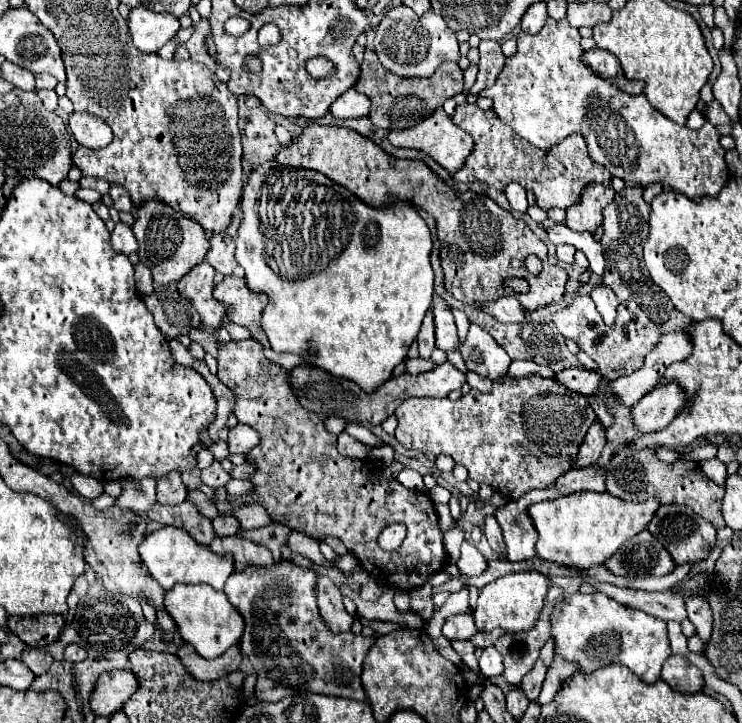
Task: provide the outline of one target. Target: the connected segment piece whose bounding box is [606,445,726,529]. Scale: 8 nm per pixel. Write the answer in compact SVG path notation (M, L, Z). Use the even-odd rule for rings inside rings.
M628 445L620 453L612 455L612 459L608 461L608 471L606 471L606 491L624 501L646 501L648 497L656 497L660 499L660 503L686 505L694 509L694 513L698 513L702 519L712 523L716 529L726 527L724 517L720 513L724 487L708 479L696 461L686 461L686 459L680 459L674 463L660 461L656 457L654 447L632 449Z

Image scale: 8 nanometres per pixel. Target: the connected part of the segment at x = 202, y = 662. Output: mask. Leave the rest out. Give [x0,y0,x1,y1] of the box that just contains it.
[176,645,242,681]

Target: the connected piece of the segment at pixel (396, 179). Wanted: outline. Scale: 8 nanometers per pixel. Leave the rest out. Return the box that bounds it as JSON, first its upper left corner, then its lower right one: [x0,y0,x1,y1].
[276,123,568,311]

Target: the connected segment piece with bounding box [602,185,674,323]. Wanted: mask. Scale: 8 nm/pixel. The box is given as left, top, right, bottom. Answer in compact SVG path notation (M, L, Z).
M642 185L624 187L624 191L616 193L612 203L604 209L602 247L604 247L606 271L602 275L604 277L602 283L616 293L618 301L636 301L652 321L664 323L670 319L674 305L668 301L668 295L658 285L652 285L652 279L648 277L648 269L644 267L640 241L648 237L648 217L652 207L650 203L644 201L642 193L644 193Z

